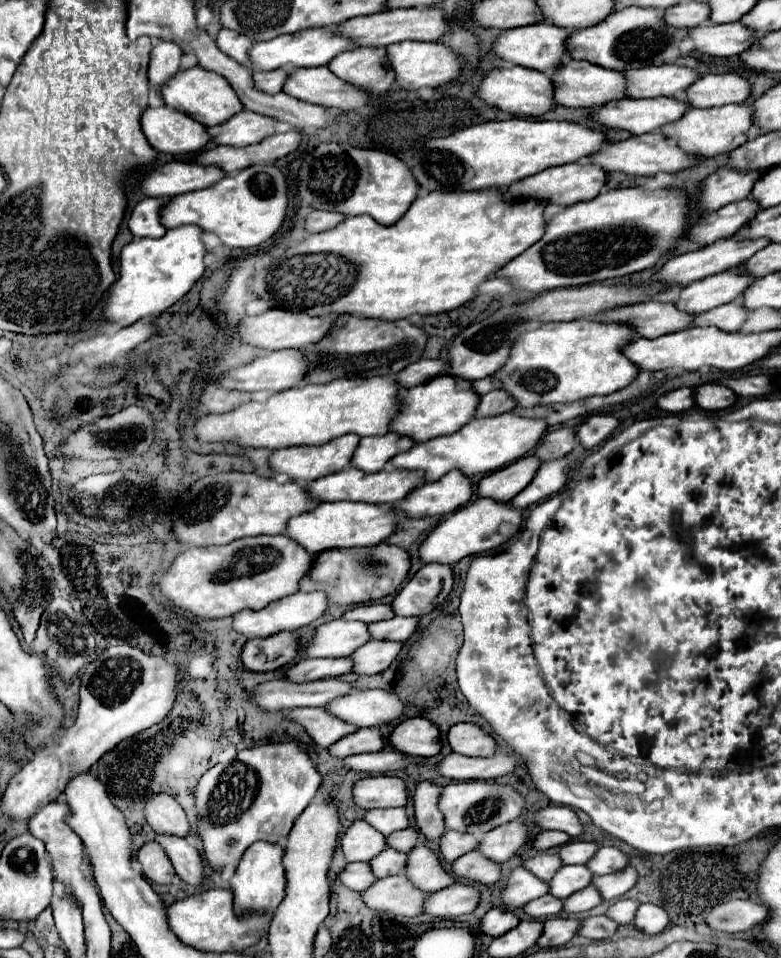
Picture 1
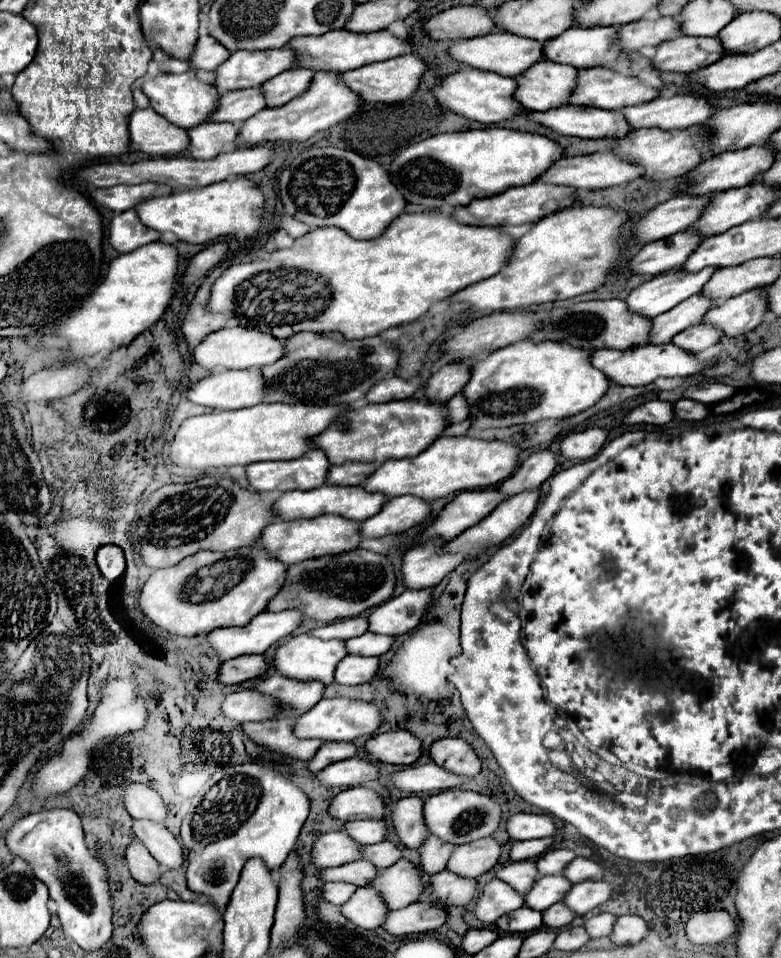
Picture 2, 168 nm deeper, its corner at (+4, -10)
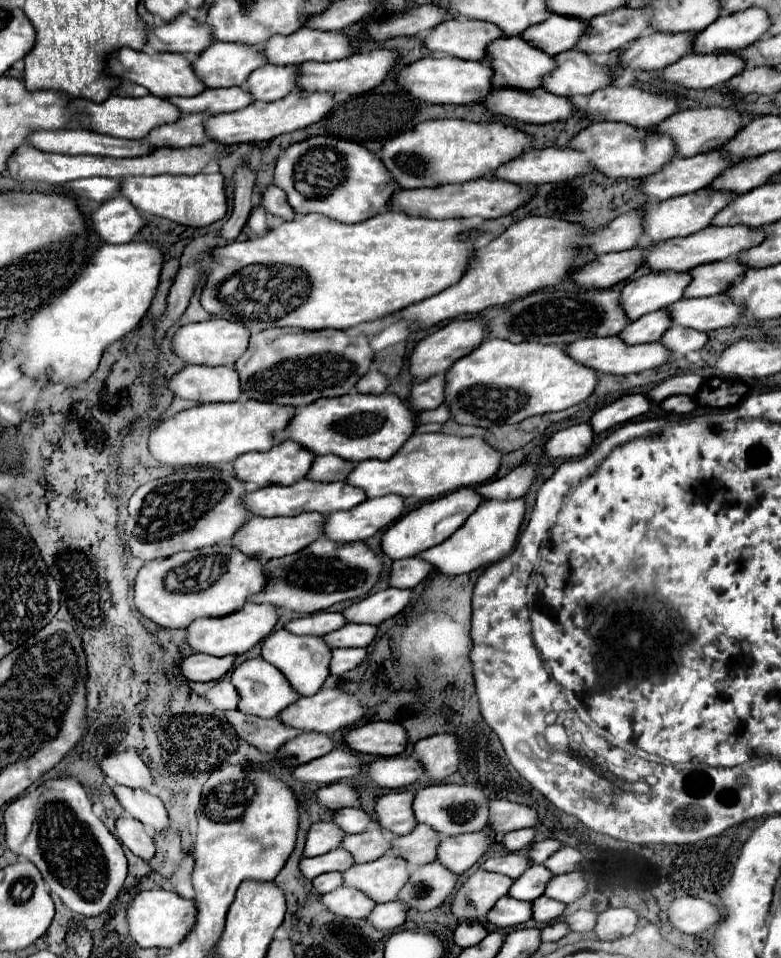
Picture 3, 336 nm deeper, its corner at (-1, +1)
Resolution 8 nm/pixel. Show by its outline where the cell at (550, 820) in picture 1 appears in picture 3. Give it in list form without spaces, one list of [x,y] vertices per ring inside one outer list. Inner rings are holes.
[[[490,799],[490,827],[500,833],[534,827],[538,813],[532,807],[510,803],[506,799]]]

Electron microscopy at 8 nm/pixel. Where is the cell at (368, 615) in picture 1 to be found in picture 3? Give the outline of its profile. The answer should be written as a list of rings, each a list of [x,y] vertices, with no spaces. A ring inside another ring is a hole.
[[[322,611],[322,613],[308,615],[308,617],[292,619],[284,625],[284,629],[294,635],[326,635],[330,631],[340,629],[342,625],[346,625],[346,619],[342,617],[342,613]]]

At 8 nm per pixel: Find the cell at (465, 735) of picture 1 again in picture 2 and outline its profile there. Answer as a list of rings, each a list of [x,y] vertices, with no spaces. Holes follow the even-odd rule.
[[[443,738],[431,746],[431,758],[435,764],[447,768],[453,774],[473,778],[481,772],[481,760],[473,746],[463,738]]]

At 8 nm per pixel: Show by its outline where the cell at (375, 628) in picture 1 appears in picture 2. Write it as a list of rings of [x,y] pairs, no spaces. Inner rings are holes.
[[[365,632],[363,636],[347,640],[347,650],[351,654],[361,654],[361,656],[381,656],[391,646],[393,646],[393,636],[383,636],[373,632]]]

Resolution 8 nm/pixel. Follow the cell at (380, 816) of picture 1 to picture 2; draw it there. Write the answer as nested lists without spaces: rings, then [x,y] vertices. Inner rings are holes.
[[[355,820],[345,824],[345,832],[361,844],[377,844],[387,838],[385,820]]]

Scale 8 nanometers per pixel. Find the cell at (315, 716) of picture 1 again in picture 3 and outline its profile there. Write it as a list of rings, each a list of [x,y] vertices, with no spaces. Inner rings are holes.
[[[238,709],[226,711],[226,719],[234,727],[238,737],[242,737],[246,743],[250,743],[252,747],[256,747],[262,753],[276,751],[286,741],[290,741],[292,737],[298,737],[302,733],[300,729],[292,729],[292,727],[284,725],[278,717],[262,719],[262,717],[240,713]]]

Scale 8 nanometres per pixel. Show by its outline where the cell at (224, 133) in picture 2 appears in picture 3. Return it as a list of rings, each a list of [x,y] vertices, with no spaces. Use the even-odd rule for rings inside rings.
[[[202,113],[184,115],[170,125],[158,125],[158,129],[154,129],[154,133],[146,137],[146,141],[154,147],[174,147],[174,149],[198,145],[200,139],[206,137],[202,121],[204,121]]]

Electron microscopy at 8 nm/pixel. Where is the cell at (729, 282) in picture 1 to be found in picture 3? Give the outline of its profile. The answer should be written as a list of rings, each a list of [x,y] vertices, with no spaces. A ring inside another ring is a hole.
[[[666,309],[662,311],[654,311],[648,315],[642,315],[640,319],[632,321],[630,325],[626,325],[626,329],[622,329],[622,333],[618,337],[622,337],[622,341],[634,345],[632,341],[638,343],[654,343],[660,341],[662,333],[672,325]]]

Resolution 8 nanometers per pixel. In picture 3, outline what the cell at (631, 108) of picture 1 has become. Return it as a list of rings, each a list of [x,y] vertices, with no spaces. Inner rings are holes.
[[[492,89],[482,105],[494,115],[504,115],[522,123],[552,123],[568,119],[574,113],[574,105],[568,97],[550,95],[544,89],[534,89],[534,93],[522,93],[520,89]]]

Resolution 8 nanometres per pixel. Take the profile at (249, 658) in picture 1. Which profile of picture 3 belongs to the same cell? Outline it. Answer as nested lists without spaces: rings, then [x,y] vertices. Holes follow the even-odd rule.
[[[204,653],[188,655],[180,663],[180,671],[188,681],[216,681],[232,669],[234,657],[212,657]]]

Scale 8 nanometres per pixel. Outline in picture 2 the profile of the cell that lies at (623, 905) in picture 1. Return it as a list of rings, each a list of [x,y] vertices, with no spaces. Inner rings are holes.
[[[597,914],[593,918],[589,918],[585,922],[585,930],[591,938],[601,938],[601,936],[609,936],[609,932],[613,930],[613,920],[617,920],[617,916],[613,914]]]

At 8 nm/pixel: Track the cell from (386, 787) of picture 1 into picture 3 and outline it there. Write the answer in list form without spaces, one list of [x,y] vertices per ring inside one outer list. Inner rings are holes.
[[[332,783],[332,785],[320,787],[314,797],[320,807],[332,809],[332,811],[338,811],[344,807],[358,807],[358,793],[354,787],[348,787],[346,783]]]

